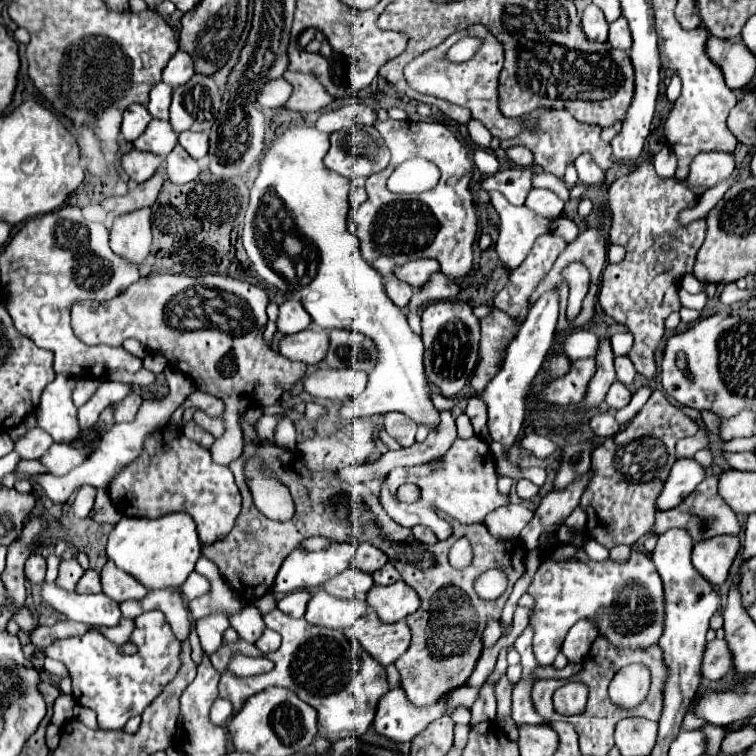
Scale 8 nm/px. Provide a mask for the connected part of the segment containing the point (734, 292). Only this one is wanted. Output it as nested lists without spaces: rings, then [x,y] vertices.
[[[734,282],[732,284],[726,284],[724,292],[720,294],[720,300],[722,304],[736,304],[736,302],[746,302],[750,298],[750,290],[740,290]]]

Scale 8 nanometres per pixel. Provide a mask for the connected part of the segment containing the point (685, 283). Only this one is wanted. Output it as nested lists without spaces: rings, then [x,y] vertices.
[[[686,274],[681,282],[681,288],[686,289],[688,292],[700,292],[706,290],[708,298],[714,298],[716,294],[716,286],[712,283],[700,282],[693,274]]]

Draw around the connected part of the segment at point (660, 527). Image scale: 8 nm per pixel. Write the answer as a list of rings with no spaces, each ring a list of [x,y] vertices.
[[[710,476],[702,484],[696,486],[696,490],[682,500],[680,506],[668,510],[668,512],[656,512],[656,524],[652,528],[652,534],[664,534],[670,528],[684,528],[692,534],[694,542],[700,542],[710,536],[720,536],[720,534],[732,534],[736,536],[740,532],[740,524],[732,508],[720,498],[718,494],[718,478]]]

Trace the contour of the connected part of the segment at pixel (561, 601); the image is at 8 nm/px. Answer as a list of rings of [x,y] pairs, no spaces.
[[[558,544],[552,550],[546,552],[540,568],[536,570],[528,590],[534,598],[534,606],[530,608],[530,626],[534,630],[534,656],[540,662],[540,666],[550,666],[556,658],[556,654],[562,648],[562,642],[568,634],[568,630],[576,624],[576,620],[592,620],[598,626],[598,636],[610,638],[614,646],[620,648],[650,648],[658,644],[660,634],[664,632],[664,588],[662,580],[646,552],[642,552],[638,546],[632,548],[630,558],[626,562],[594,562],[586,556],[586,552],[572,544]]]

